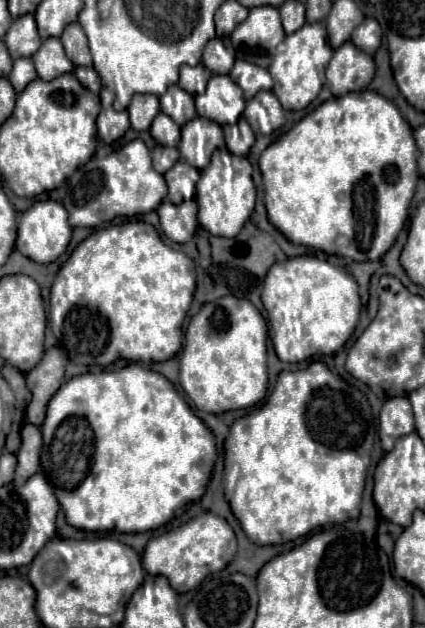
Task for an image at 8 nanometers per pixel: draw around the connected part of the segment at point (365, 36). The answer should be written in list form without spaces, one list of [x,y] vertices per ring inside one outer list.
[[[367,18],[361,26],[357,26],[351,42],[359,50],[365,50],[369,56],[373,56],[377,52],[377,48],[381,46],[381,26],[379,26],[379,22],[375,18]]]

